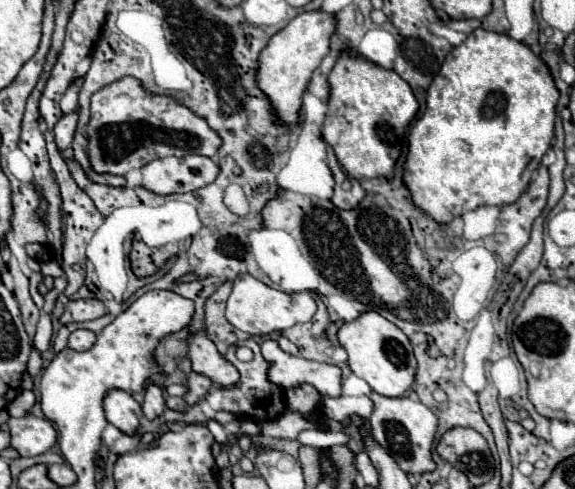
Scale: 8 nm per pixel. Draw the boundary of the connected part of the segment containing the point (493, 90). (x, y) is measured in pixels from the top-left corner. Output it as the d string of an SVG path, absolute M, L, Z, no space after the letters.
M486 29L470 33L462 45L448 53L442 69L428 87L426 111L416 119L408 135L404 185L414 205L436 223L450 223L482 205L502 207L510 205L510 201L518 201L534 169L538 169L544 153L552 145L558 95L548 67L530 47L508 35Z

